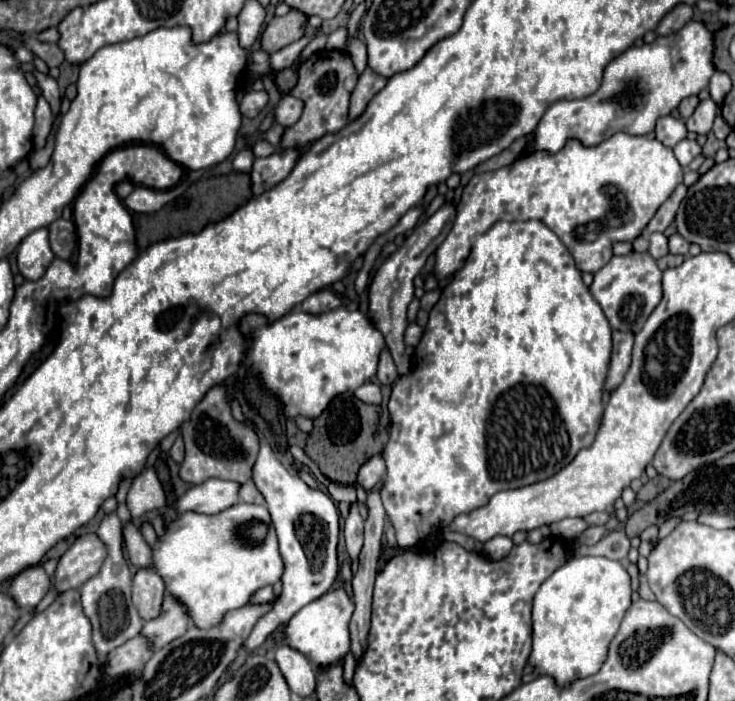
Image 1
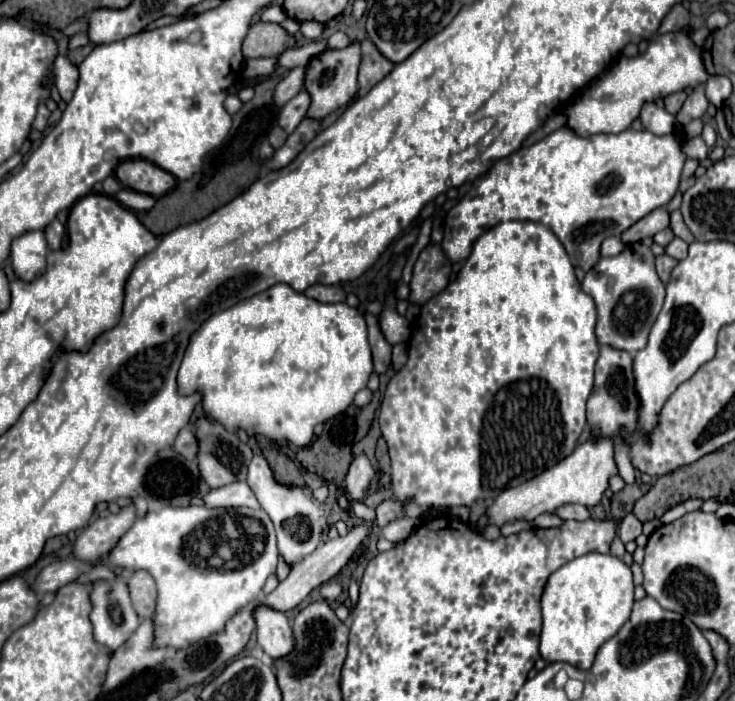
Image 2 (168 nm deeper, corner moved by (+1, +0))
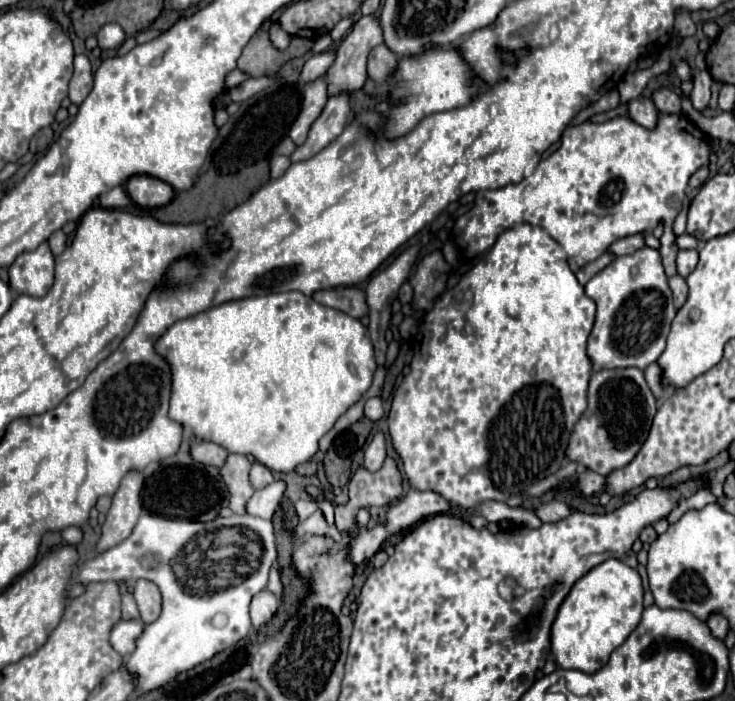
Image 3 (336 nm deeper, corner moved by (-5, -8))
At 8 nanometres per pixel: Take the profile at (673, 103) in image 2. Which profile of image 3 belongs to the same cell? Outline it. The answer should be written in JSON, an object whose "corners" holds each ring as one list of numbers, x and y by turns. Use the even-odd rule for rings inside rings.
{"corners":[[662,88,654,92,654,104,660,114,682,114,682,100,676,92]]}

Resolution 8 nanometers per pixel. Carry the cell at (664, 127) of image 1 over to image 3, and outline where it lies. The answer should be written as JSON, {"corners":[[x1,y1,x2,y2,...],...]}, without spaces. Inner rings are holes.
{"corners":[[634,98,628,102,628,110,630,110,630,118,634,122,638,122,640,126,648,128,648,130,654,130,656,124,658,124,658,110,654,106,652,100,648,98]]}

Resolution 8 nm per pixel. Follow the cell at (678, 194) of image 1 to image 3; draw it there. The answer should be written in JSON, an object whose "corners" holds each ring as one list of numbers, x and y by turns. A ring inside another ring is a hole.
{"corners":[[632,234,632,236,626,236,626,238,616,240,610,246,610,252,614,252,616,256,624,256,624,254,636,252,638,248,644,248,644,234]]}

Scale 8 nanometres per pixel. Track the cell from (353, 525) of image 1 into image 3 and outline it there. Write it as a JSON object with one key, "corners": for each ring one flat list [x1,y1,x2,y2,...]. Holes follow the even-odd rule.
{"corners":[[376,434,364,452,364,464,362,466,368,472,376,472,384,464,384,460,386,460,386,442,384,442,382,434]]}

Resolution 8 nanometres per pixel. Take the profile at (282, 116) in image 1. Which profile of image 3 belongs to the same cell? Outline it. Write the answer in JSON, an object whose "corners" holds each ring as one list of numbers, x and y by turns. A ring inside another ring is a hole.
{"corners":[[322,78,304,86,302,110,290,128,290,138,294,140,294,144,300,146,306,140,306,134,308,134,312,122,320,116,322,108,326,106,326,100,328,100,328,94,326,94,326,84]]}

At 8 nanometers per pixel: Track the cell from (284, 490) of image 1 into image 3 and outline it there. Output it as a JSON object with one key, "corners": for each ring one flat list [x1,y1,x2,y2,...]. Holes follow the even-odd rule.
{"corners":[[254,462,252,470,250,470,250,482,252,482,252,486,256,490,260,490,260,488,266,488,268,484,272,484,274,478,272,478,272,472,264,464]]}

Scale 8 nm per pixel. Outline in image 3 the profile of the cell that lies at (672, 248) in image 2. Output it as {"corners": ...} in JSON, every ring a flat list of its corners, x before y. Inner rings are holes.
{"corners":[[680,250,678,258,676,258,676,266,678,266,678,274,682,278,686,278,698,264,698,252,696,250]]}

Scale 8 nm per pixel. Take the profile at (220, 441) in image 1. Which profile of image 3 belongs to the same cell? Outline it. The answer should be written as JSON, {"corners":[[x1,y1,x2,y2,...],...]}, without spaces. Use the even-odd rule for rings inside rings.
{"corners":[[228,454,224,466,220,468,220,476,230,492,230,510,234,510,236,514,244,514,244,504,254,492,248,474,250,462,242,454]]}

